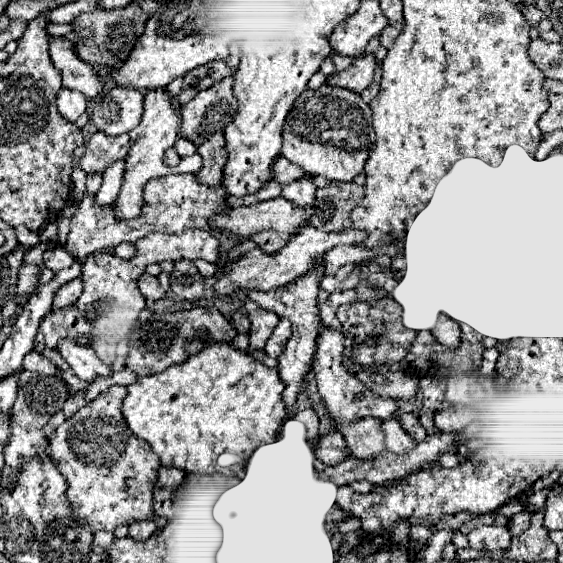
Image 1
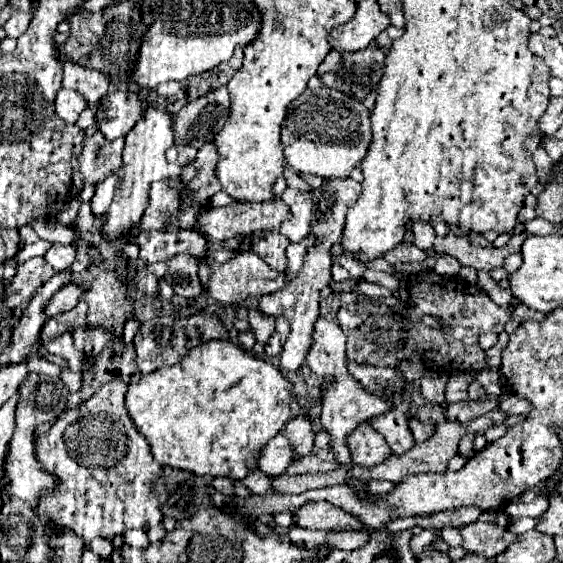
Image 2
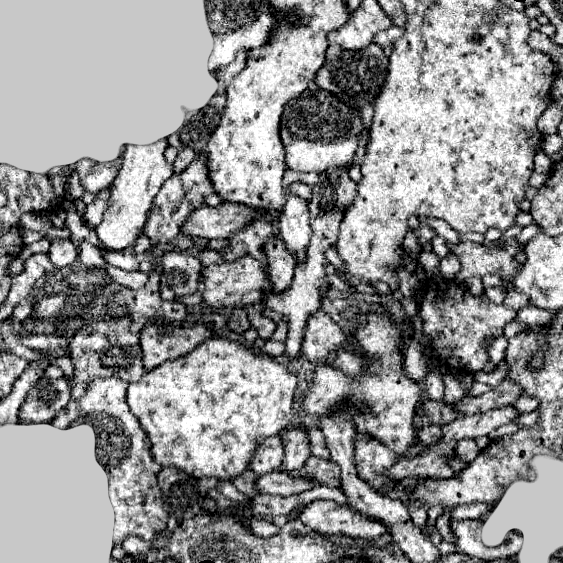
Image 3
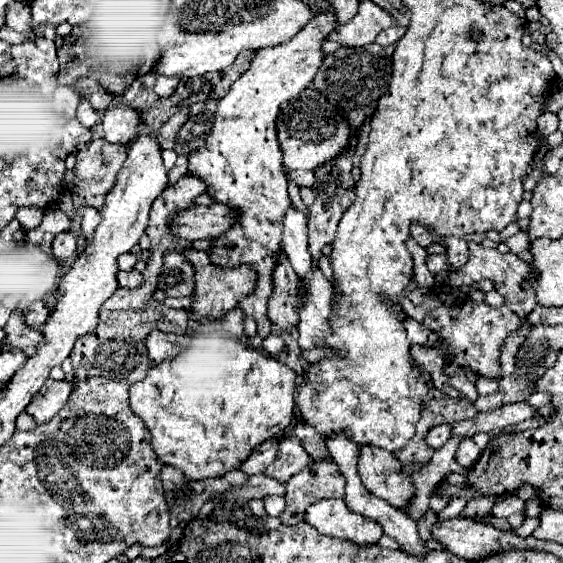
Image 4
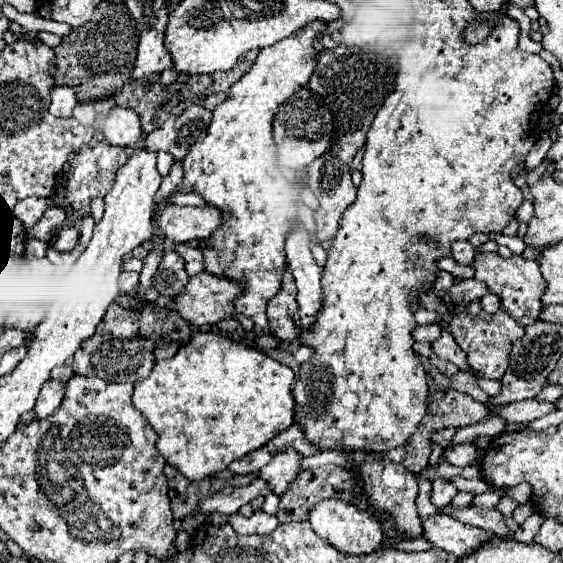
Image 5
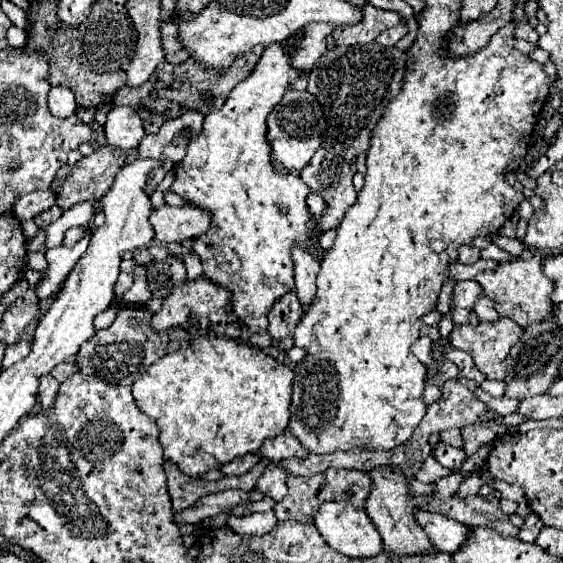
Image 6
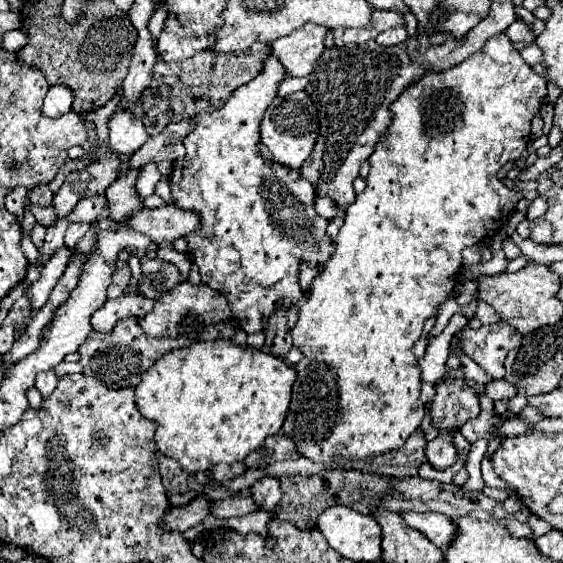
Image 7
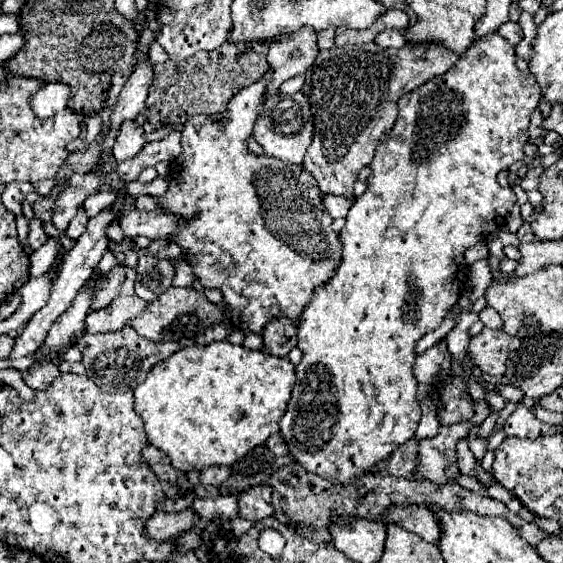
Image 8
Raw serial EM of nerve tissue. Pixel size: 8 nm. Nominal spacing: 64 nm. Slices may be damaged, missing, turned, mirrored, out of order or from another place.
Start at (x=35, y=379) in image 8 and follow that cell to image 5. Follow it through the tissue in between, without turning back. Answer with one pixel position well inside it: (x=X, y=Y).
(x=52, y=395)

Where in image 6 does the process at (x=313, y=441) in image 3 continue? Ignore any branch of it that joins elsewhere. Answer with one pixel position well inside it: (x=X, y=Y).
(x=285, y=447)

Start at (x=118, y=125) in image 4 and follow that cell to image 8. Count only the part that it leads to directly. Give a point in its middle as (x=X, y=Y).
(x=131, y=139)

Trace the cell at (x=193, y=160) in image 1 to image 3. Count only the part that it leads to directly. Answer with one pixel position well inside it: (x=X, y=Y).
(x=143, y=169)

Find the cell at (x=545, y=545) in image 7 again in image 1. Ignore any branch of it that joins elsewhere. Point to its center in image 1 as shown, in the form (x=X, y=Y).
(x=561, y=515)

